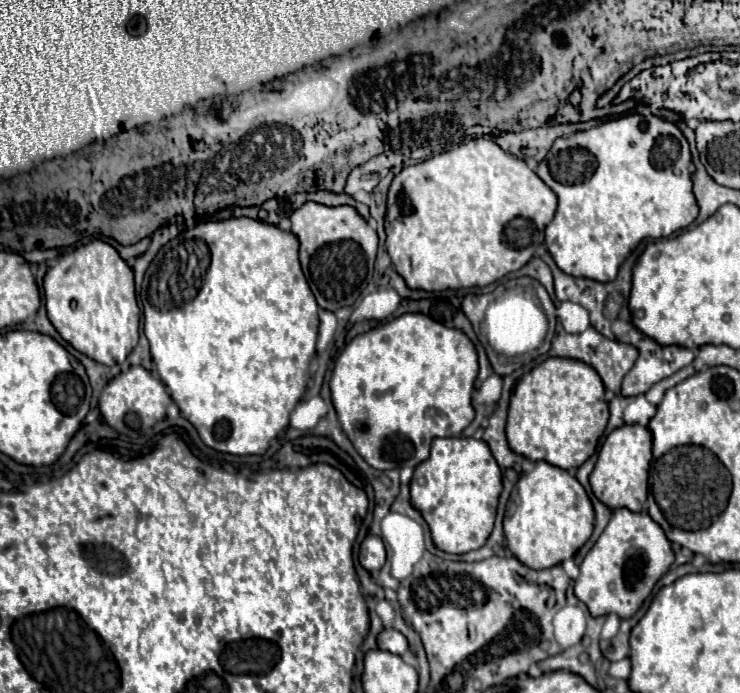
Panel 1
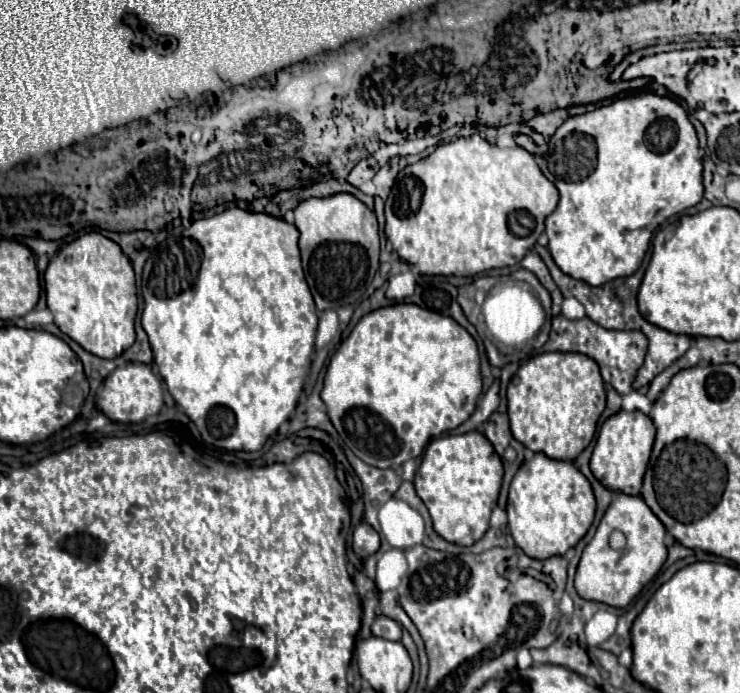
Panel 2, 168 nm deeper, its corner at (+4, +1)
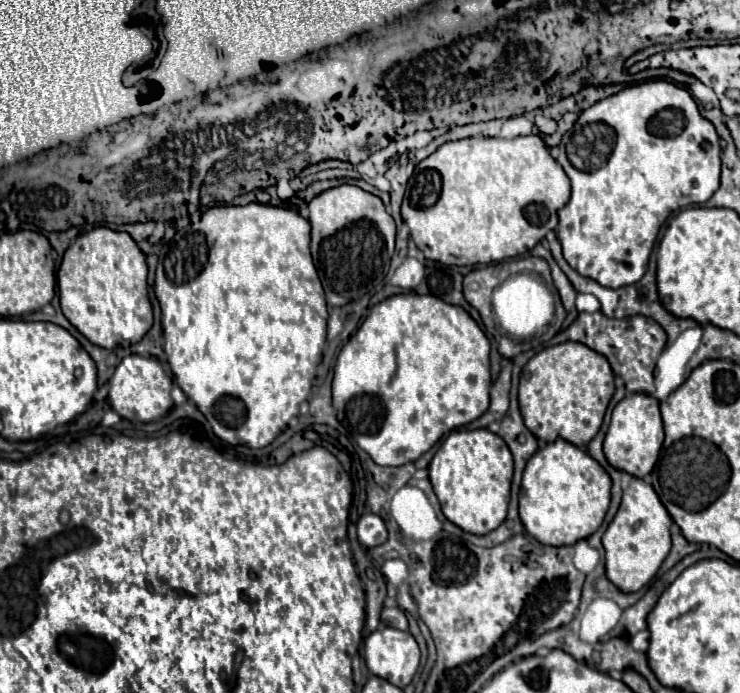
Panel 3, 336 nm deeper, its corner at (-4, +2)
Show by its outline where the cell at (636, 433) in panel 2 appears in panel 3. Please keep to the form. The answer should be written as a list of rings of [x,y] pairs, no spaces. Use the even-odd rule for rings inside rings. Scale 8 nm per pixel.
[[[626,394],[614,408],[612,420],[604,438],[604,454],[608,462],[636,478],[646,478],[658,462],[664,442],[664,426],[658,400],[652,394]]]

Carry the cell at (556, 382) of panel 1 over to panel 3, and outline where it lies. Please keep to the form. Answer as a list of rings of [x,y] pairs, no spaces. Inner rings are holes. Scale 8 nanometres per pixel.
[[[562,342],[556,346],[544,348],[534,358],[528,360],[528,364],[524,366],[522,376],[520,376],[518,400],[520,400],[520,412],[524,418],[524,424],[536,438],[542,438],[546,442],[564,438],[564,440],[572,442],[574,446],[584,446],[600,430],[604,412],[608,408],[612,394],[614,394],[614,372],[610,368],[608,360],[602,354],[598,354],[596,350],[592,350],[580,342]]]

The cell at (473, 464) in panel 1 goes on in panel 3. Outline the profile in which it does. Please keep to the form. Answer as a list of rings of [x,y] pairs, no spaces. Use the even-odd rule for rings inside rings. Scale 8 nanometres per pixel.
[[[478,428],[450,432],[434,454],[428,472],[444,516],[470,534],[488,534],[506,518],[512,468],[512,454],[506,442],[486,428]]]

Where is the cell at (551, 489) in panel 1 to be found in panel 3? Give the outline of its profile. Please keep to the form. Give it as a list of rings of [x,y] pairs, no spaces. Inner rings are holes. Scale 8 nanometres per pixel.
[[[558,438],[540,448],[526,464],[520,490],[520,518],[530,536],[548,546],[572,546],[604,522],[612,480],[582,448]]]

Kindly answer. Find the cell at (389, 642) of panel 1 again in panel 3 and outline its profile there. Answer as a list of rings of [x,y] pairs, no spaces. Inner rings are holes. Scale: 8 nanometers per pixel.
[[[386,606],[382,610],[382,624],[398,628],[398,630],[408,630],[408,620],[400,606]]]

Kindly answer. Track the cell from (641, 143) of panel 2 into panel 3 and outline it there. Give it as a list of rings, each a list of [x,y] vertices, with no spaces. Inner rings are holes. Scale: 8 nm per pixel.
[[[668,80],[642,82],[642,84],[636,84],[636,86],[624,88],[618,94],[614,94],[614,96],[598,100],[596,104],[592,104],[588,110],[584,110],[580,114],[580,118],[574,122],[574,126],[564,134],[564,138],[562,138],[562,142],[560,142],[558,148],[560,148],[560,154],[558,154],[556,160],[562,164],[564,172],[568,174],[568,178],[572,182],[572,196],[570,196],[568,204],[558,210],[560,222],[556,226],[556,234],[558,234],[558,240],[562,244],[564,258],[568,260],[568,264],[578,274],[582,274],[586,278],[592,278],[592,280],[596,280],[596,282],[600,282],[602,286],[608,286],[608,288],[620,288],[620,286],[636,284],[644,276],[644,272],[646,272],[650,252],[652,252],[654,242],[658,238],[660,226],[666,222],[666,218],[674,210],[686,208],[690,204],[704,204],[718,190],[718,186],[720,186],[720,152],[722,152],[722,148],[720,148],[718,132],[712,126],[712,122],[706,120],[700,114],[700,108],[698,108],[694,96],[688,90],[684,90],[682,86],[678,86],[674,82],[668,82]]]

